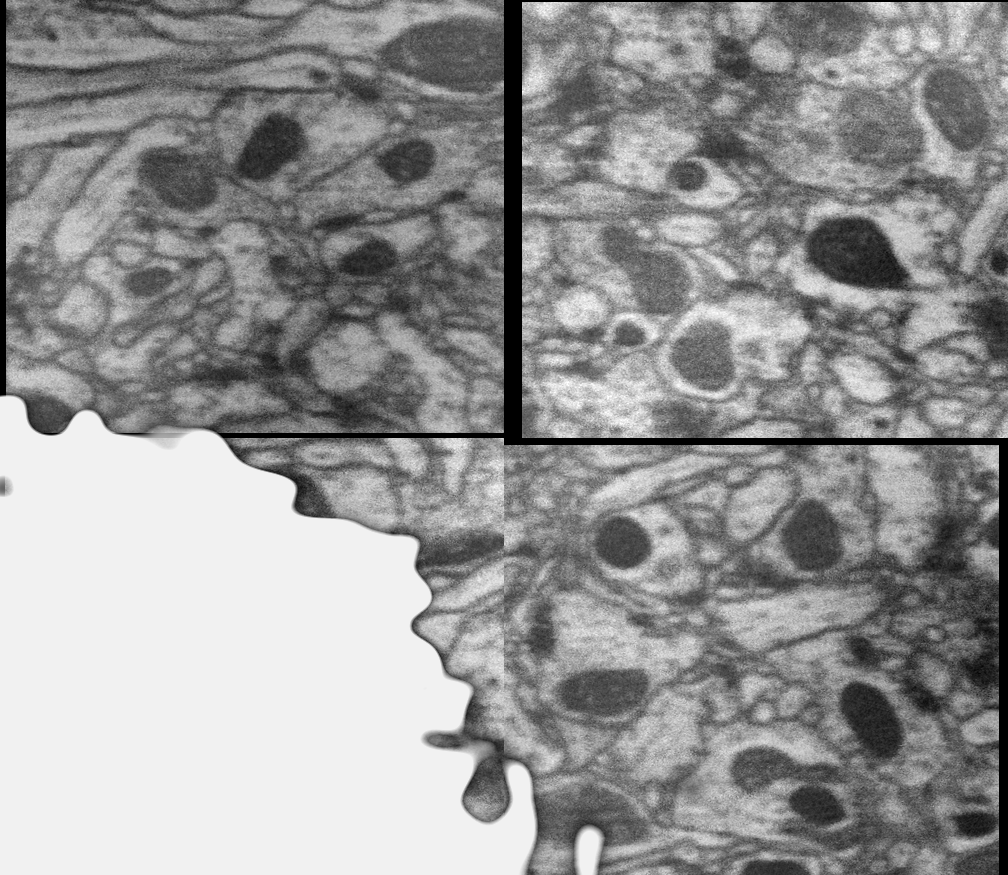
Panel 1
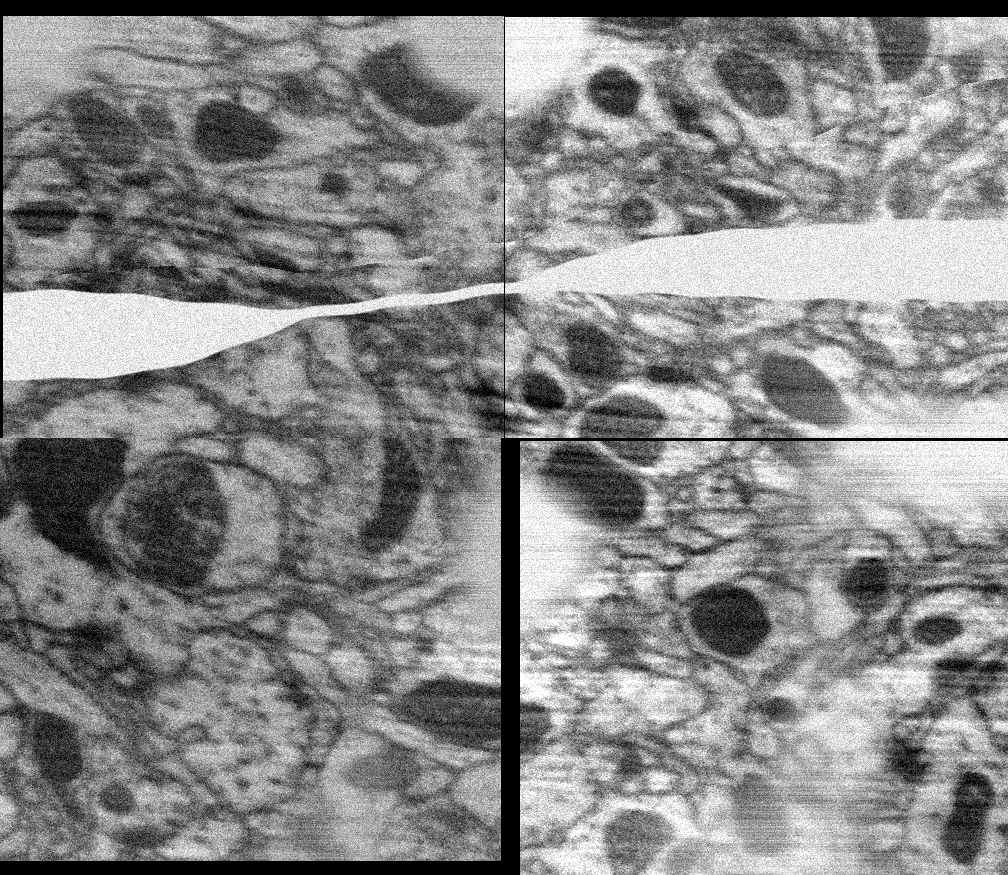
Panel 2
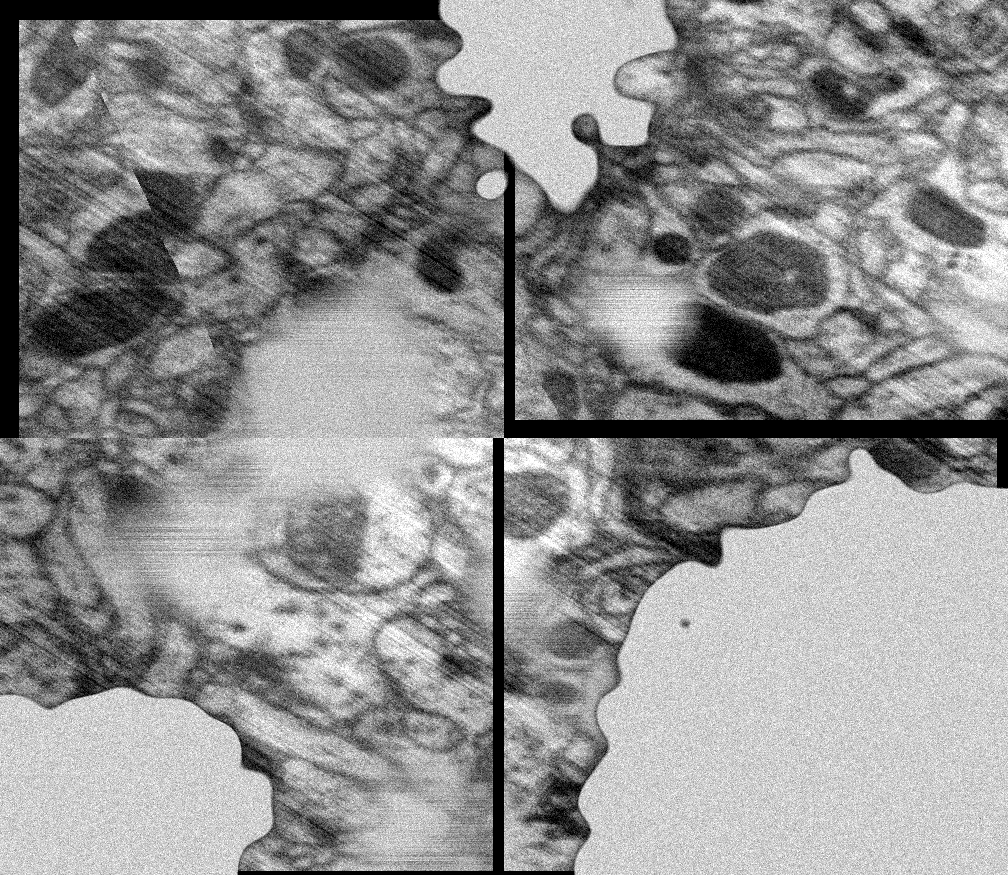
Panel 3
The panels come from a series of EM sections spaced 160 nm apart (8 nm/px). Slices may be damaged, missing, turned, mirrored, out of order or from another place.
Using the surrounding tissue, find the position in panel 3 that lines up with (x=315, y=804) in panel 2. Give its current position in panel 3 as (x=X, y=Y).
(x=31, y=366)

